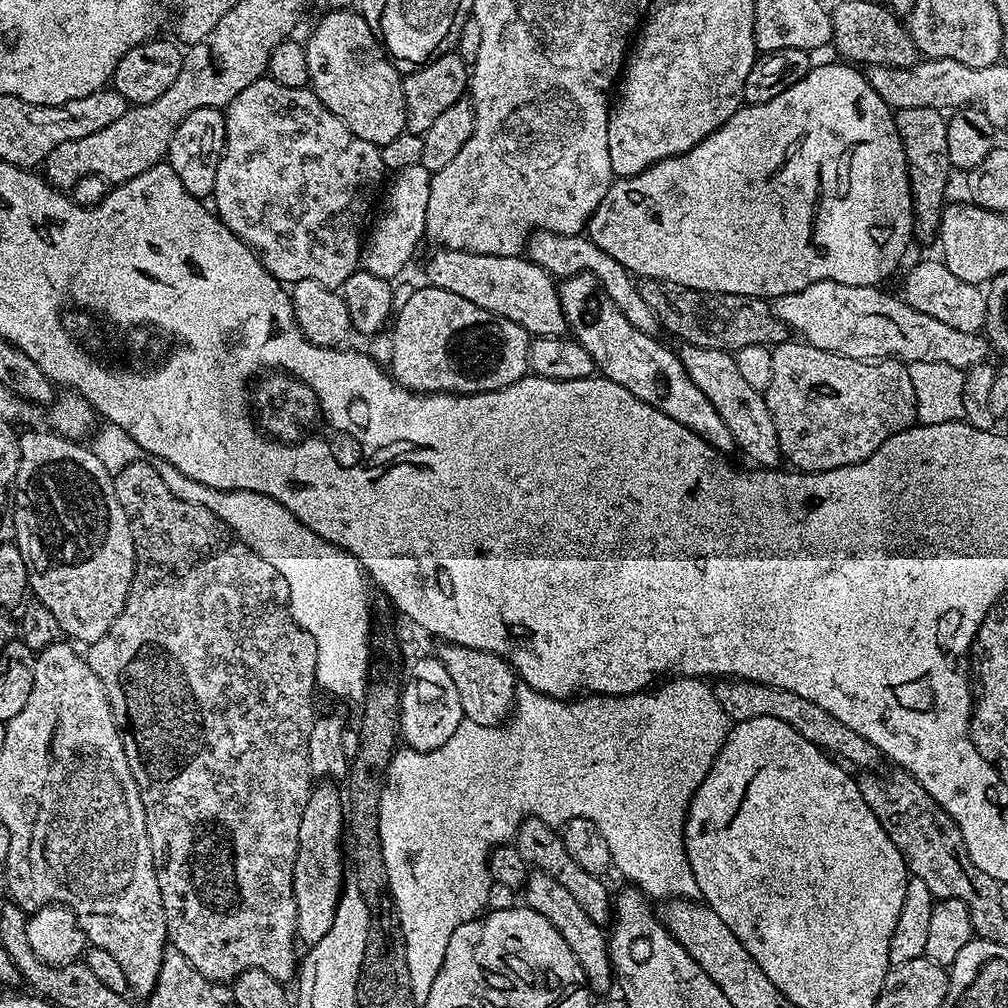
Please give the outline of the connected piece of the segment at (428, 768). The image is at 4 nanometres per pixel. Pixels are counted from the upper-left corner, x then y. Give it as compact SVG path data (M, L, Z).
M672 678L651 690L636 692L632 696L584 694L572 699L544 696L541 692L535 692L533 688L520 686L516 689L516 703L502 726L491 728L465 719L458 726L458 730L450 734L448 741L442 742L442 746L434 750L419 752L404 746L394 753L380 790L378 830L382 858L386 862L388 889L392 891L396 916L400 920L406 942L406 966L410 970L410 990L413 1000L422 1002L430 994L430 986L438 976L438 970L442 970L442 962L446 958L446 946L450 946L450 934L454 934L458 926L477 919L488 908L490 886L494 883L488 872L488 853L498 844L509 843L526 816L533 816L553 826L563 826L574 818L586 818L594 822L598 830L602 830L602 838L606 838L606 846L610 846L612 868L620 871L628 879L625 881L639 888L645 896L681 900L696 900L700 896L694 870L690 870L690 862L684 849L684 823L688 817L690 802L698 786L702 786L710 766L714 766L714 758L718 758L730 727L726 710L722 710L715 691L704 684L707 683L700 678Z

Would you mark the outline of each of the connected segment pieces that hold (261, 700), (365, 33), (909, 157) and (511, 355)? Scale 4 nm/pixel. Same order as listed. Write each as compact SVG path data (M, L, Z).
M147 459L135 460L132 464L126 466L120 472L115 473L112 485L116 491L116 497L121 506L126 510L126 514L130 520L130 530L132 531L132 541L134 542L134 554L136 555L136 573L132 579L132 585L128 591L126 598L126 606L122 610L122 614L118 614L118 618L114 618L114 626L110 626L110 630L106 630L106 634L102 634L102 638L98 638L92 644L87 645L86 659L90 670L94 670L94 674L98 674L98 678L102 682L102 686L108 695L108 701L112 707L112 713L116 719L116 727L120 730L120 737L124 743L126 750L126 758L130 762L130 770L134 774L134 778L138 782L138 790L142 798L142 806L146 814L146 834L150 838L150 850L154 858L154 866L156 867L156 877L158 878L158 890L162 894L162 906L164 907L164 916L166 918L166 926L168 927L168 939L171 947L175 951L182 953L182 955L191 962L194 970L198 970L198 974L202 974L207 980L219 982L231 982L236 979L238 974L242 974L246 970L253 968L254 970L266 970L266 974L270 974L270 978L281 982L288 982L297 975L298 972L298 952L292 949L292 940L296 935L296 903L294 902L294 894L292 893L292 870L294 868L294 858L296 857L296 847L298 846L298 822L302 822L302 810L308 801L308 793L310 791L310 773L308 771L308 743L310 742L310 730L312 729L312 721L314 719L314 711L312 712L312 691L317 691L318 685L316 683L316 647L314 646L314 638L310 638L310 634L306 630L302 630L302 626L296 624L296 619L292 616L292 611L288 608L288 587L286 586L286 578L282 578L282 574L278 574L278 570L274 570L274 566L270 566L270 562L266 562L266 558L262 558L256 553L248 544L245 544L224 520L220 520L204 505L196 505L194 502L186 502L180 498L176 498L174 494L166 488L165 482L160 477L157 465L149 462Z
M328 10L323 15L304 44L312 91L358 138L377 146L398 138L406 130L406 106L397 65L381 51L377 33L359 11Z
M910 106L895 113L896 129L906 154L908 181L912 191L912 223L917 237L928 240L940 230L940 218L946 207L944 191L948 188L948 172L952 168L950 154L946 154L946 130L948 122L945 113L938 108Z
M423 287L408 292L406 302L395 309L394 319L390 324L390 375L395 383L407 388L409 392L450 392L469 396L475 392L502 390L526 375L530 337L525 328L482 310L482 306L474 306L474 302L466 302L466 298L458 298L458 294L450 294L450 290Z

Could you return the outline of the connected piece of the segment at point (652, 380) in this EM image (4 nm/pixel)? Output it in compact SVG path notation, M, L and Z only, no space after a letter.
M588 272L563 277L558 284L558 295L571 339L590 354L599 375L610 382L618 382L618 386L622 386L622 390L630 390L636 400L662 410L662 414L674 418L674 422L682 422L682 426L701 436L719 452L728 454L736 448L730 430L726 430L726 422L722 422L718 410L710 406L710 398L694 386L679 355L659 344L655 335L638 330L638 326L630 326L630 322L626 322L626 314L610 302L594 277Z

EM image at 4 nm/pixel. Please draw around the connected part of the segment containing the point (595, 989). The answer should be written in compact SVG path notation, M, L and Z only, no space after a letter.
M532 870L529 871L527 880L524 881L522 900L527 907L545 916L550 922L550 926L554 926L554 930L558 930L558 934L562 934L566 946L570 946L570 950L574 950L574 958L578 958L578 966L582 966L582 974L588 981L591 991L596 994L611 993L613 991L611 988L614 988L614 977L605 929L594 923L590 914L586 914L586 910L582 910L582 906L578 906L578 901L571 896L570 890L566 890L566 886L554 882L554 878L550 878L550 874Z

